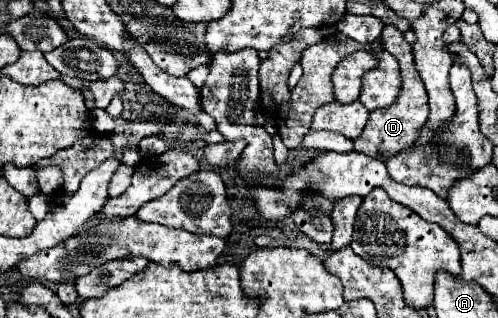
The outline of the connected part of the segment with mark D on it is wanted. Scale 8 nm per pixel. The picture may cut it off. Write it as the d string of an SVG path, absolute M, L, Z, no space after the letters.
M386 25L382 29L380 39L382 39L382 47L388 53L392 53L400 63L402 87L400 87L400 95L396 97L396 101L390 107L370 111L370 117L368 117L366 127L362 129L362 135L358 139L354 139L354 151L364 153L364 155L374 157L374 159L380 159L380 161L386 161L388 157L396 155L398 151L406 149L408 145L412 145L416 141L420 127L428 119L428 95L426 95L424 83L422 83L422 79L414 67L412 45L404 39L404 35L394 25Z

